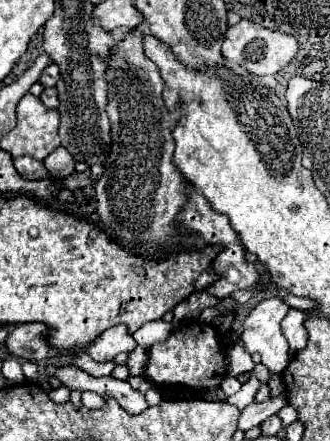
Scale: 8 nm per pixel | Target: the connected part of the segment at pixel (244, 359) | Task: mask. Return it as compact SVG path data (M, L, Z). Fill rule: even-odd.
M239 339L233 349L227 353L227 365L229 365L229 375L237 377L239 373L249 373L253 371L255 363L251 359L251 353L243 347L243 341Z

